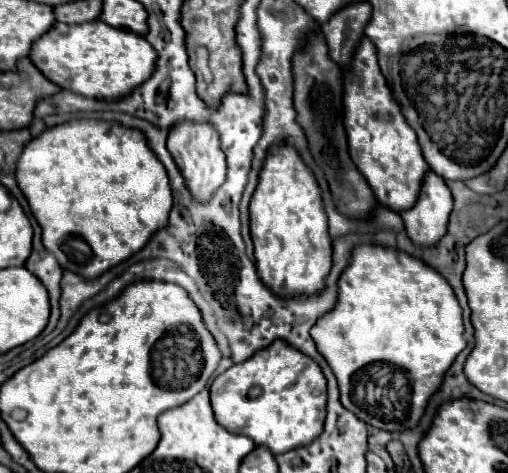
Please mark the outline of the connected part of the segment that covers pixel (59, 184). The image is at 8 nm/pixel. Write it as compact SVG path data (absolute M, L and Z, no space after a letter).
M73 120L47 128L39 138L33 138L19 158L17 184L43 230L43 246L55 254L65 270L73 270L87 280L139 252L167 226L173 206L167 172L149 150L145 136L139 130L101 120Z

